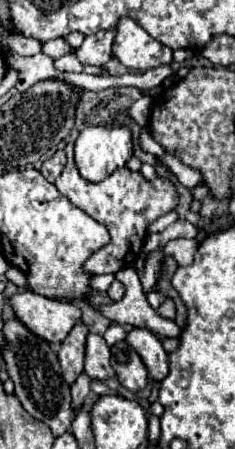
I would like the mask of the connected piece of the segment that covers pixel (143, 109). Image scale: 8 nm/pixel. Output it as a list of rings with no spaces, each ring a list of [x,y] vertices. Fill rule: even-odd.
[[[142,95],[130,109],[128,109],[128,115],[140,123],[140,125],[146,125],[148,123],[148,117],[150,117],[150,105],[152,105],[152,99]]]

